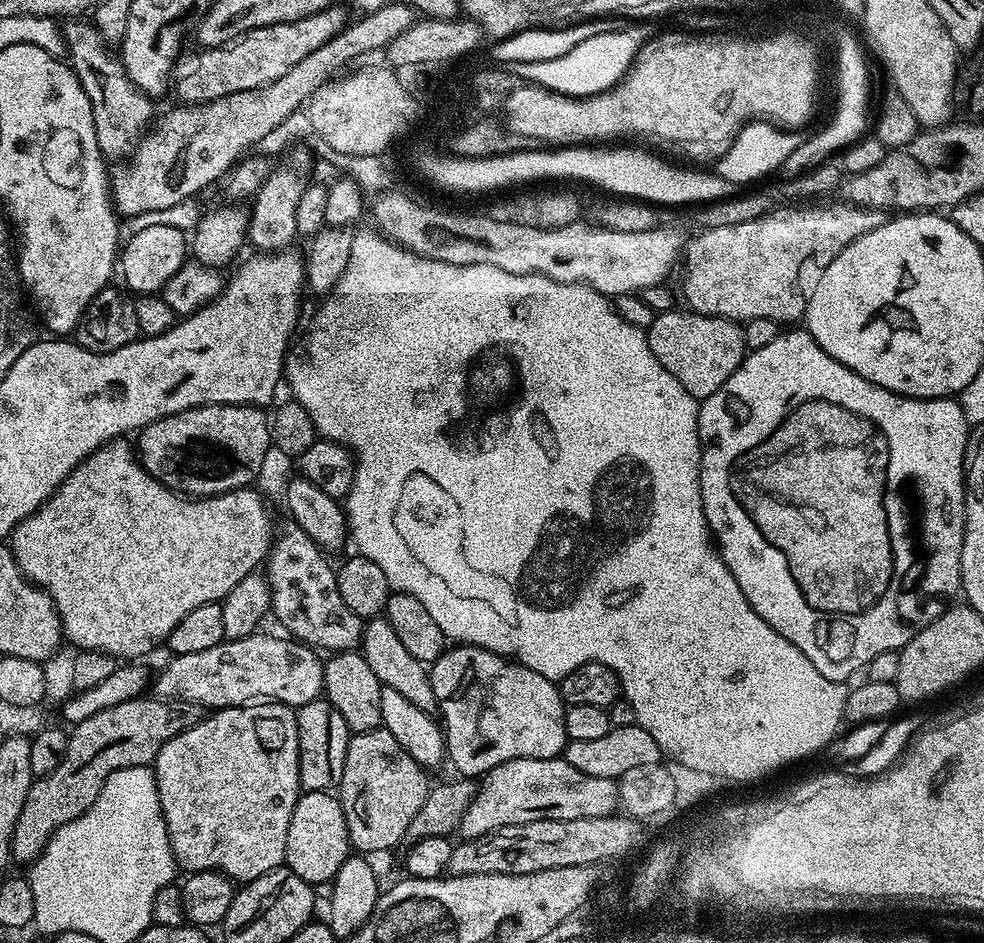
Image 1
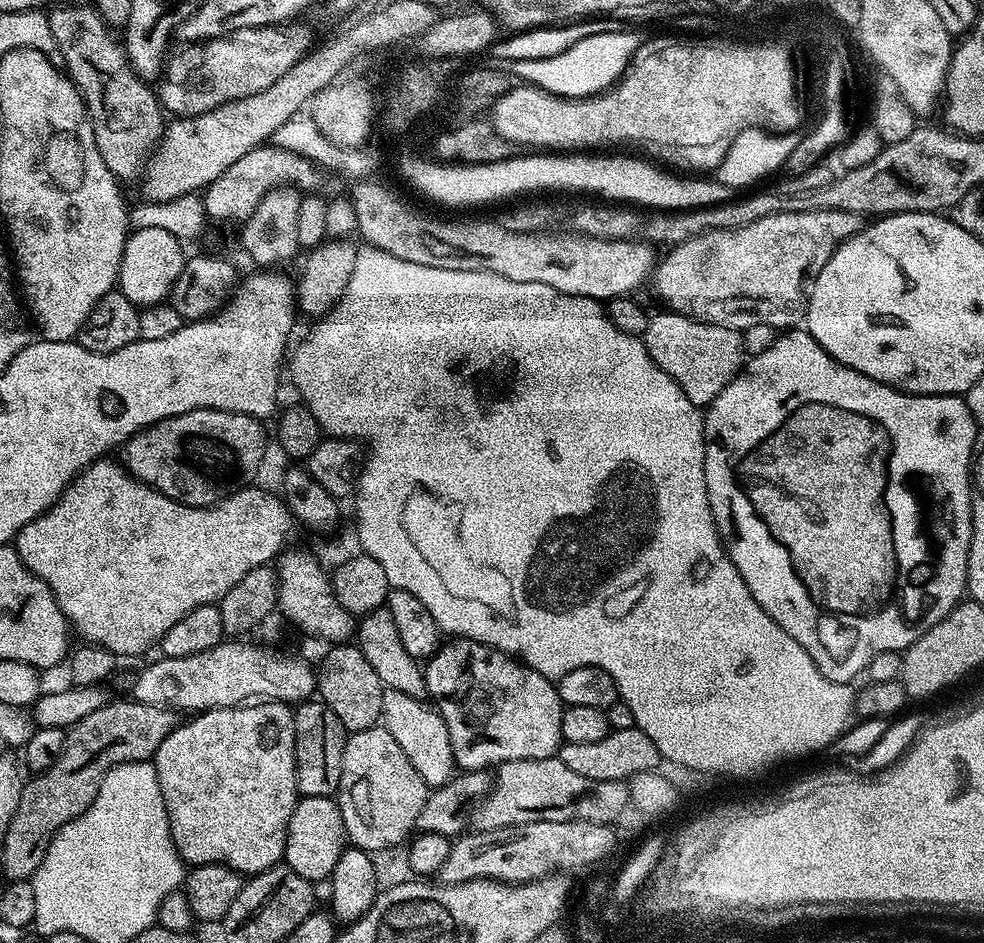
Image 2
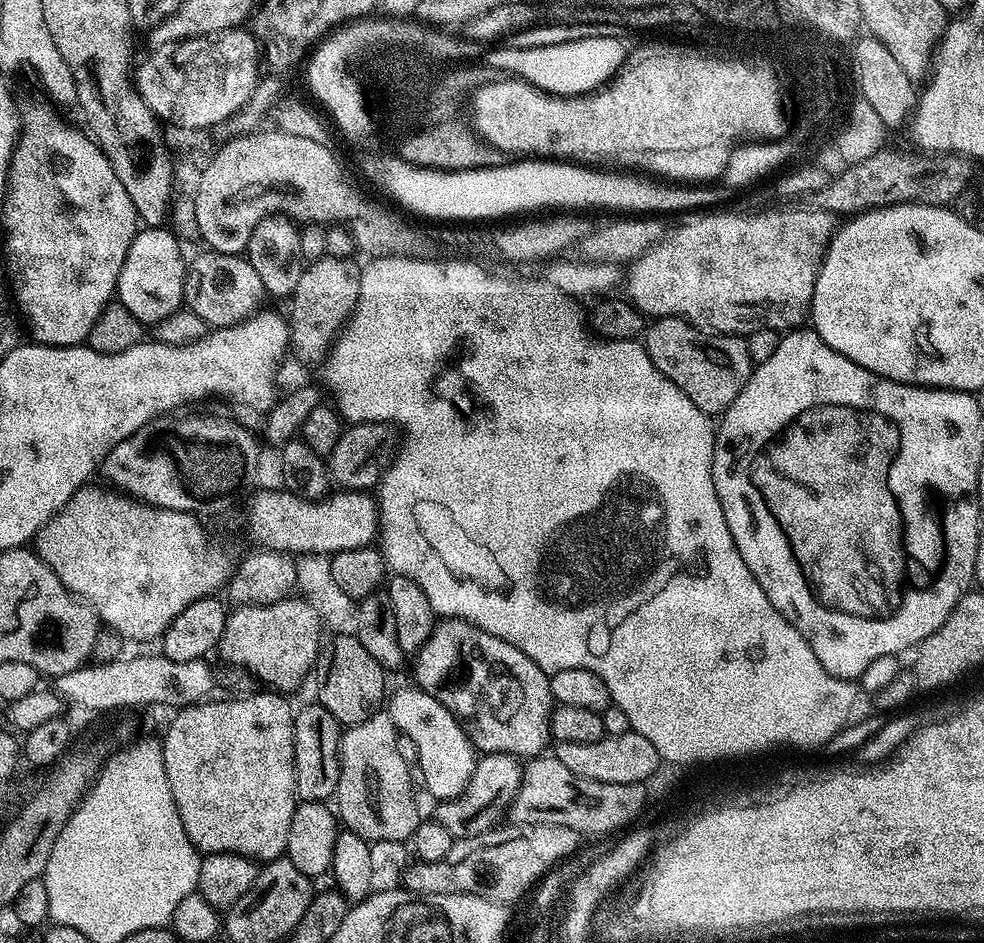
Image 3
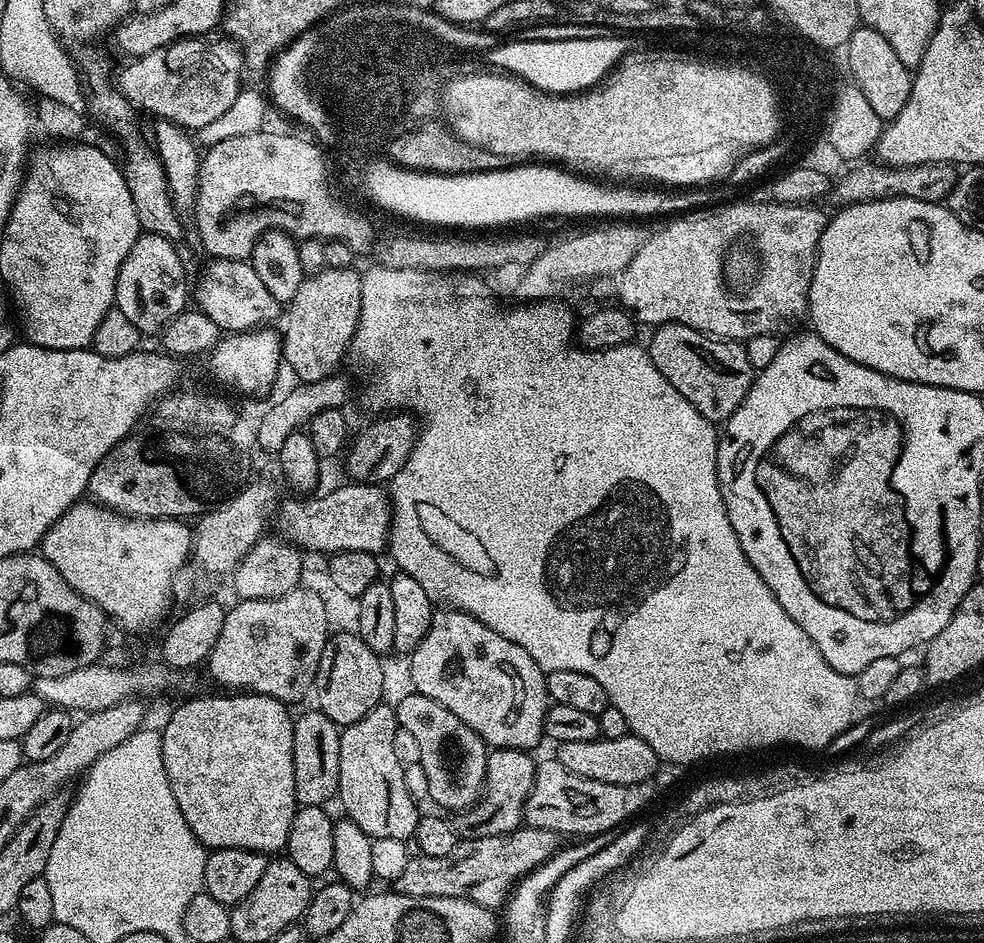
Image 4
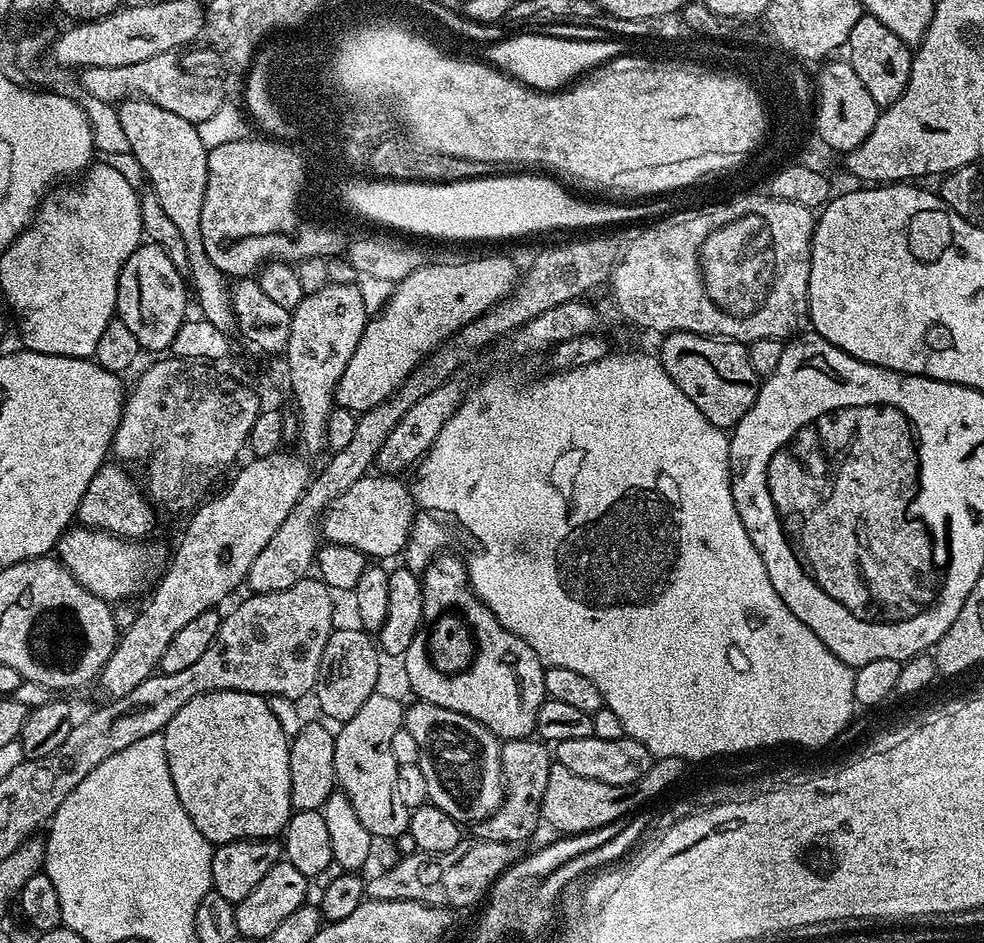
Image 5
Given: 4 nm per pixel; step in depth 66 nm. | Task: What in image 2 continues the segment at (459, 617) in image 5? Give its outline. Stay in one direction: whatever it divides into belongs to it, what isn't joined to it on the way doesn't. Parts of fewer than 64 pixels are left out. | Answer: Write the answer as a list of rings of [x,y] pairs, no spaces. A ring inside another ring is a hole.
[[[448,638],[428,657],[422,671],[428,696],[446,722],[452,753],[461,769],[488,770],[511,760],[550,760],[557,755],[562,743],[560,731],[565,705],[561,704],[553,681],[520,663],[516,657],[477,640]]]

